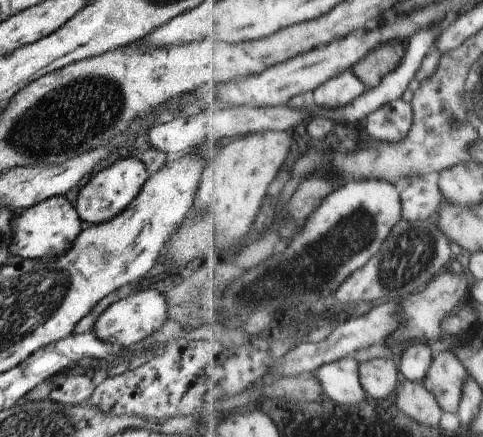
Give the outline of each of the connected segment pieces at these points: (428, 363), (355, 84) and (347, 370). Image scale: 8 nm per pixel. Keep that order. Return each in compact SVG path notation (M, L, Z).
M429 343L408 347L401 358L402 377L417 383L425 382L435 357L435 350Z
M350 69L315 90L314 98L319 106L340 108L358 100L367 90L363 79Z
M354 356L328 363L316 372L327 396L342 406L356 406L366 398L367 390L361 381L361 362Z

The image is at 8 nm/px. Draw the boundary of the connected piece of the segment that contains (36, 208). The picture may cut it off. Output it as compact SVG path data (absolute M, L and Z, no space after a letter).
M65 195L47 198L30 208L14 214L11 220L9 254L17 259L41 259L64 254L82 230L79 214Z

